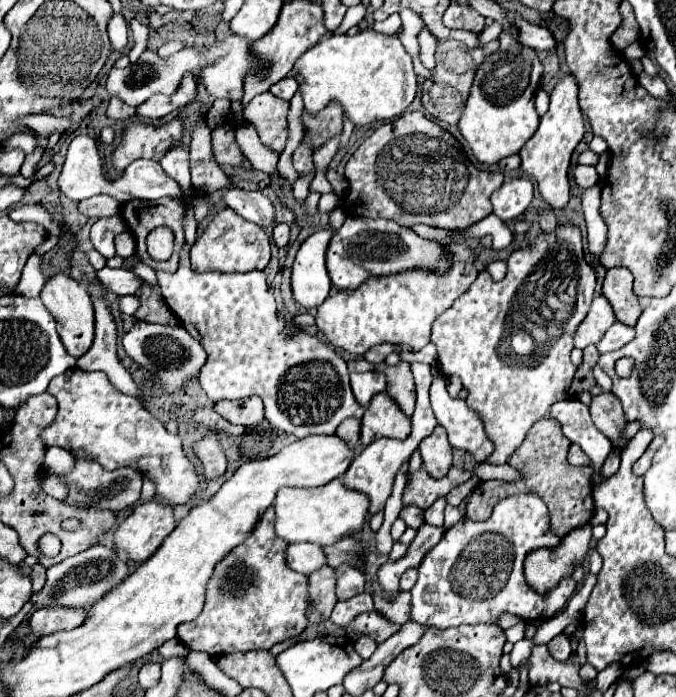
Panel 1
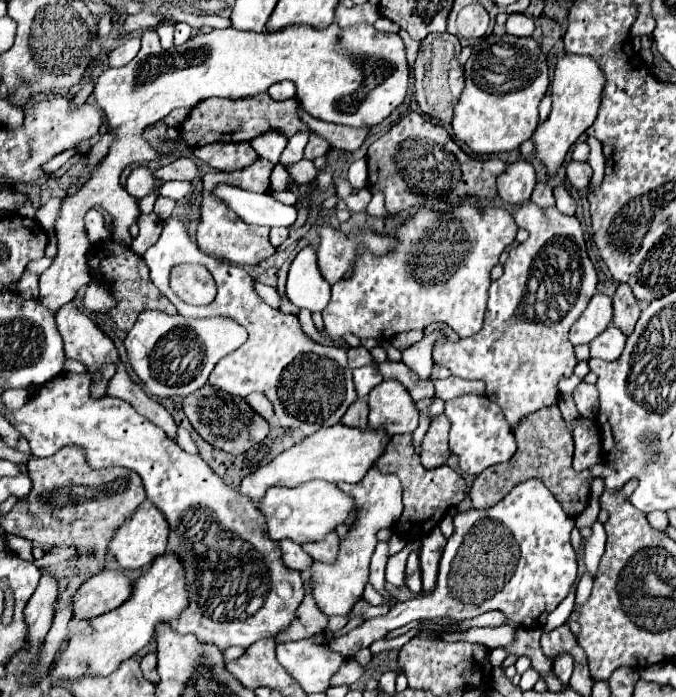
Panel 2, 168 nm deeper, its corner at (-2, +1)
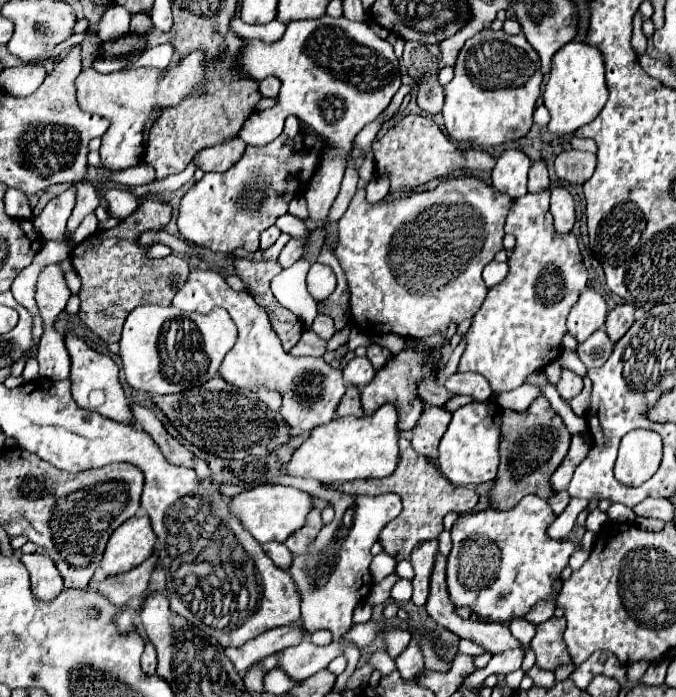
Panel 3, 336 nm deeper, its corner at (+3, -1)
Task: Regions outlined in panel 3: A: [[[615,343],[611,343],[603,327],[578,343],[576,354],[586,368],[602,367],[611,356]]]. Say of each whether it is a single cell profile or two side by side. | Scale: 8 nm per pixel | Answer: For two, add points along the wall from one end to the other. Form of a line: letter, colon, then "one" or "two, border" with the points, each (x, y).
A: one

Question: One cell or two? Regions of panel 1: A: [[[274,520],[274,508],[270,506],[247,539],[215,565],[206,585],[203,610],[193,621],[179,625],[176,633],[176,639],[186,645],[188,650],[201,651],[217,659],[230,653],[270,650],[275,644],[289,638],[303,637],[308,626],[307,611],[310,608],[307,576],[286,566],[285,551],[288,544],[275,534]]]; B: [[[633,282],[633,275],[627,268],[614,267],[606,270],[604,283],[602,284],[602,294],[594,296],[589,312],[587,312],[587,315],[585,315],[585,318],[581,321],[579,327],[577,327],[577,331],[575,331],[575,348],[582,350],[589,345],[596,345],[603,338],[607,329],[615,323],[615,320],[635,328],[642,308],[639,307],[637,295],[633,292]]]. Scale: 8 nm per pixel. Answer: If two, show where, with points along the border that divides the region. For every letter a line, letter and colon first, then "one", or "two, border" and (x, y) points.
A: one
B: two, border (602, 293), (609, 303), (615, 319)

